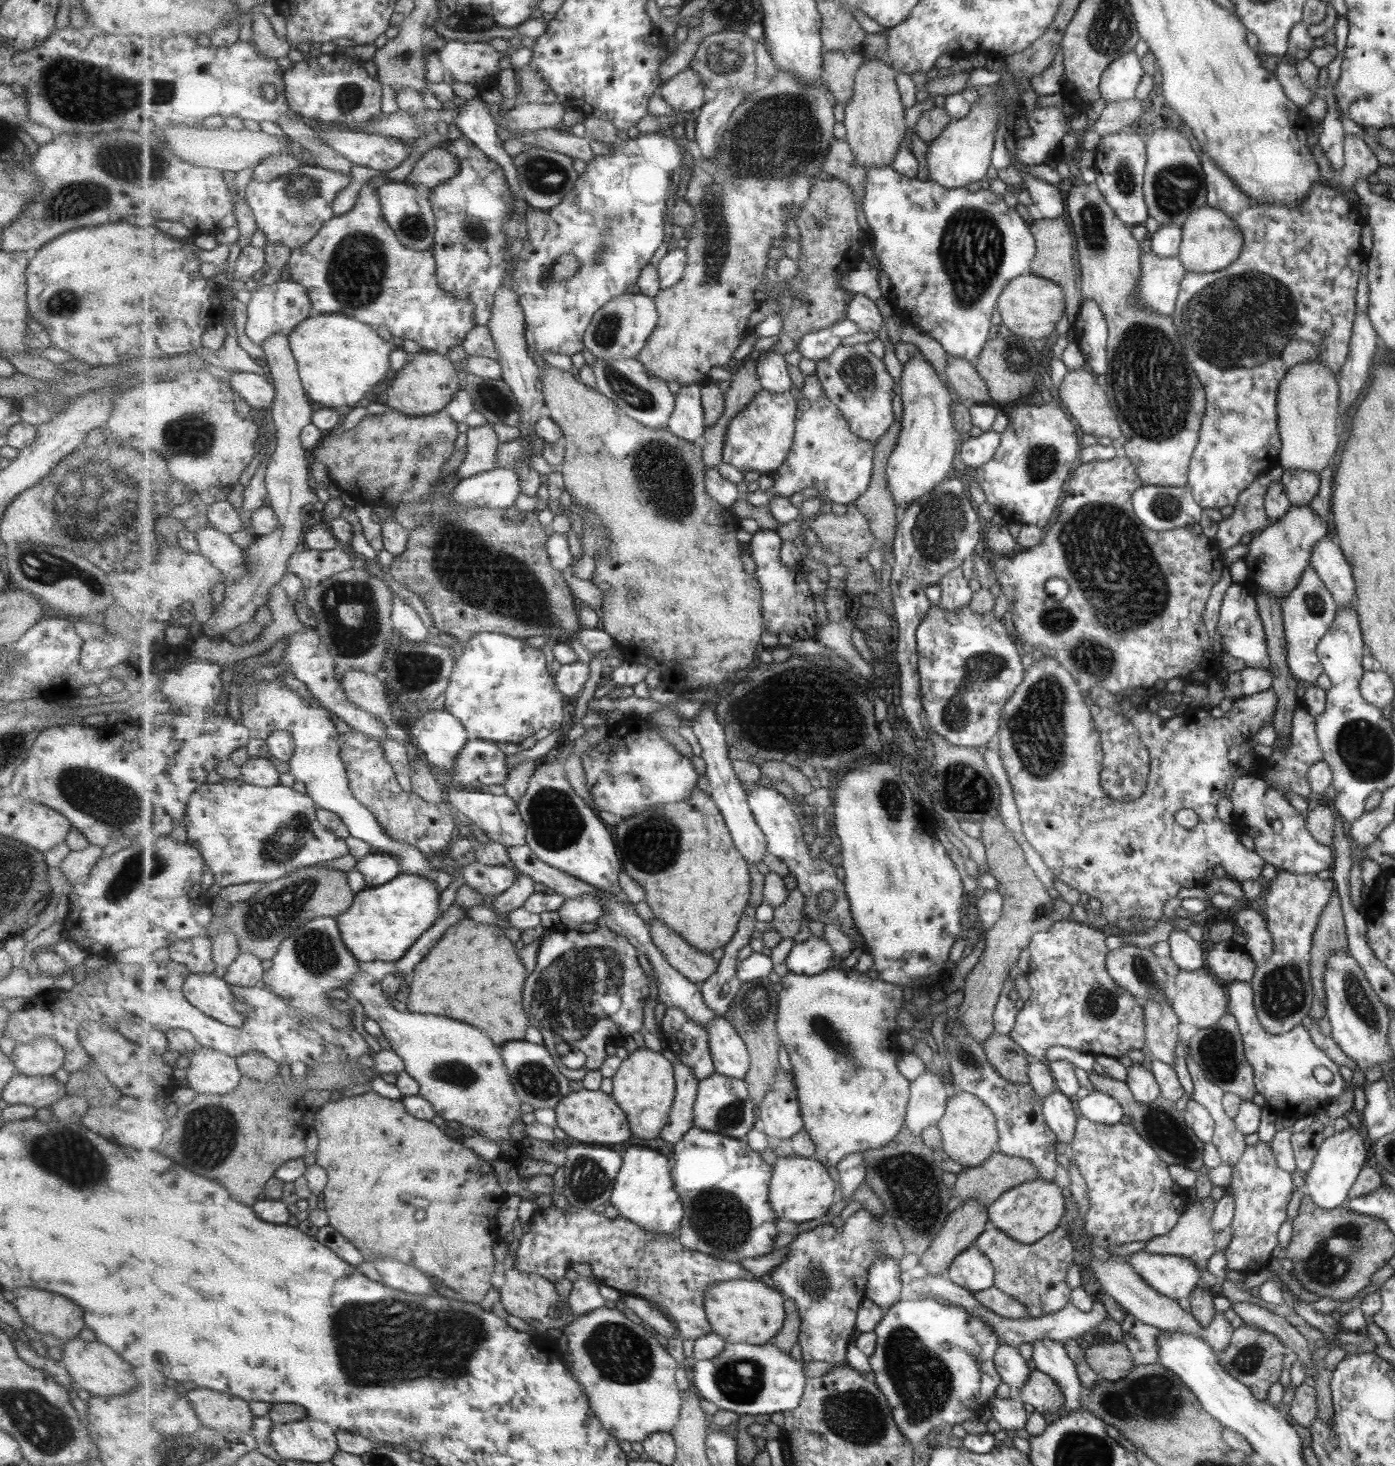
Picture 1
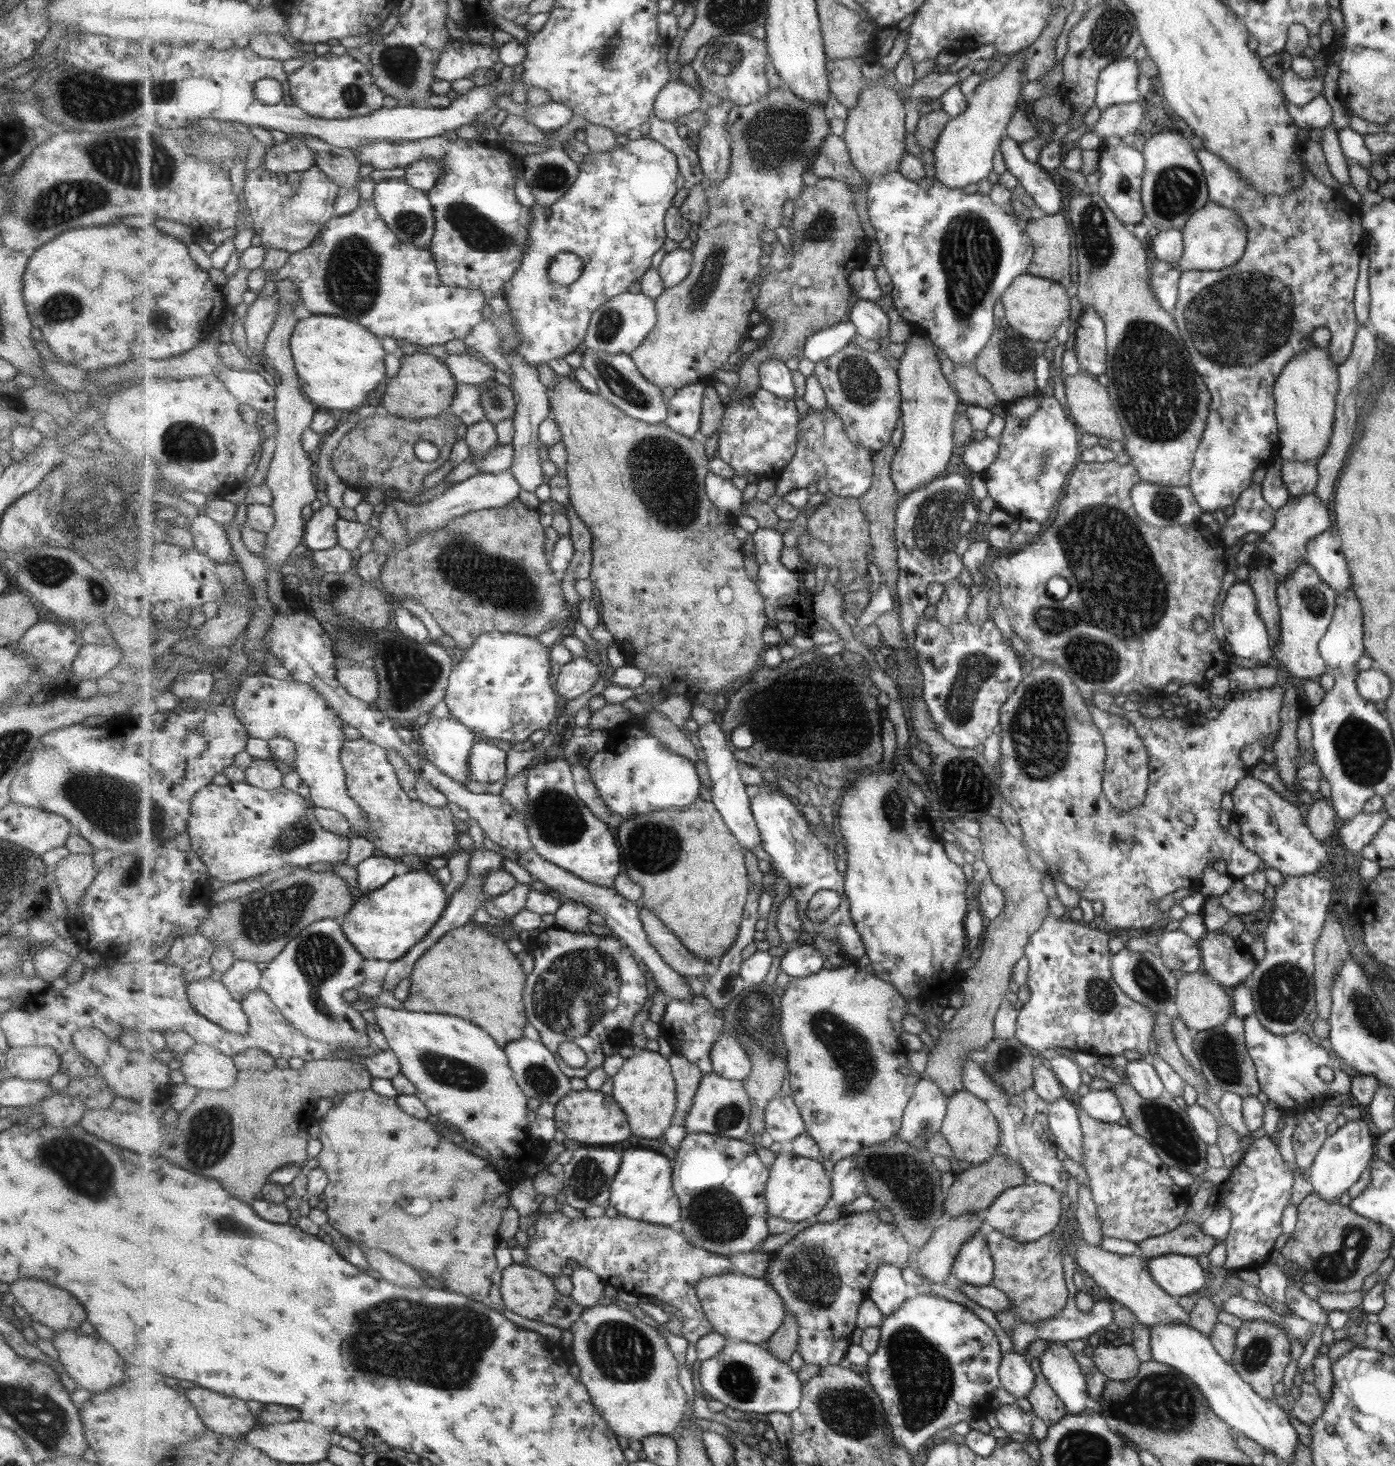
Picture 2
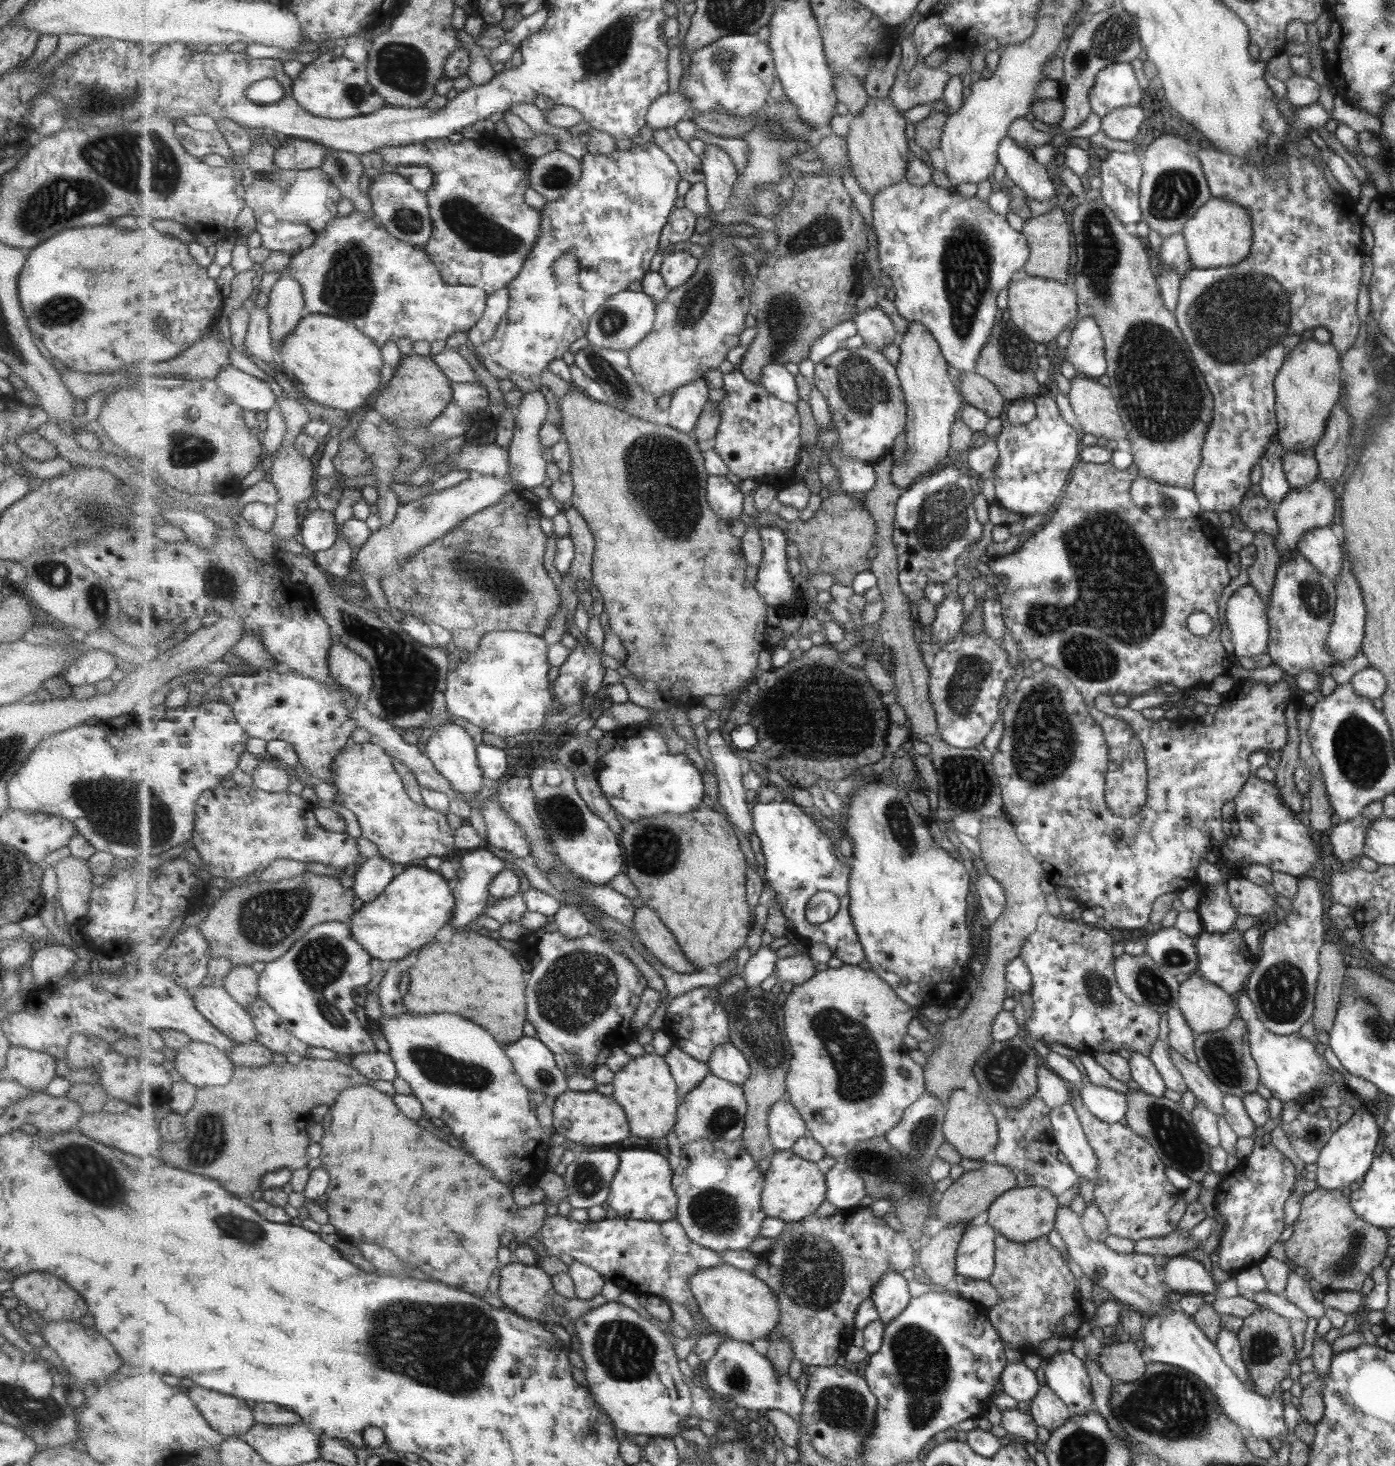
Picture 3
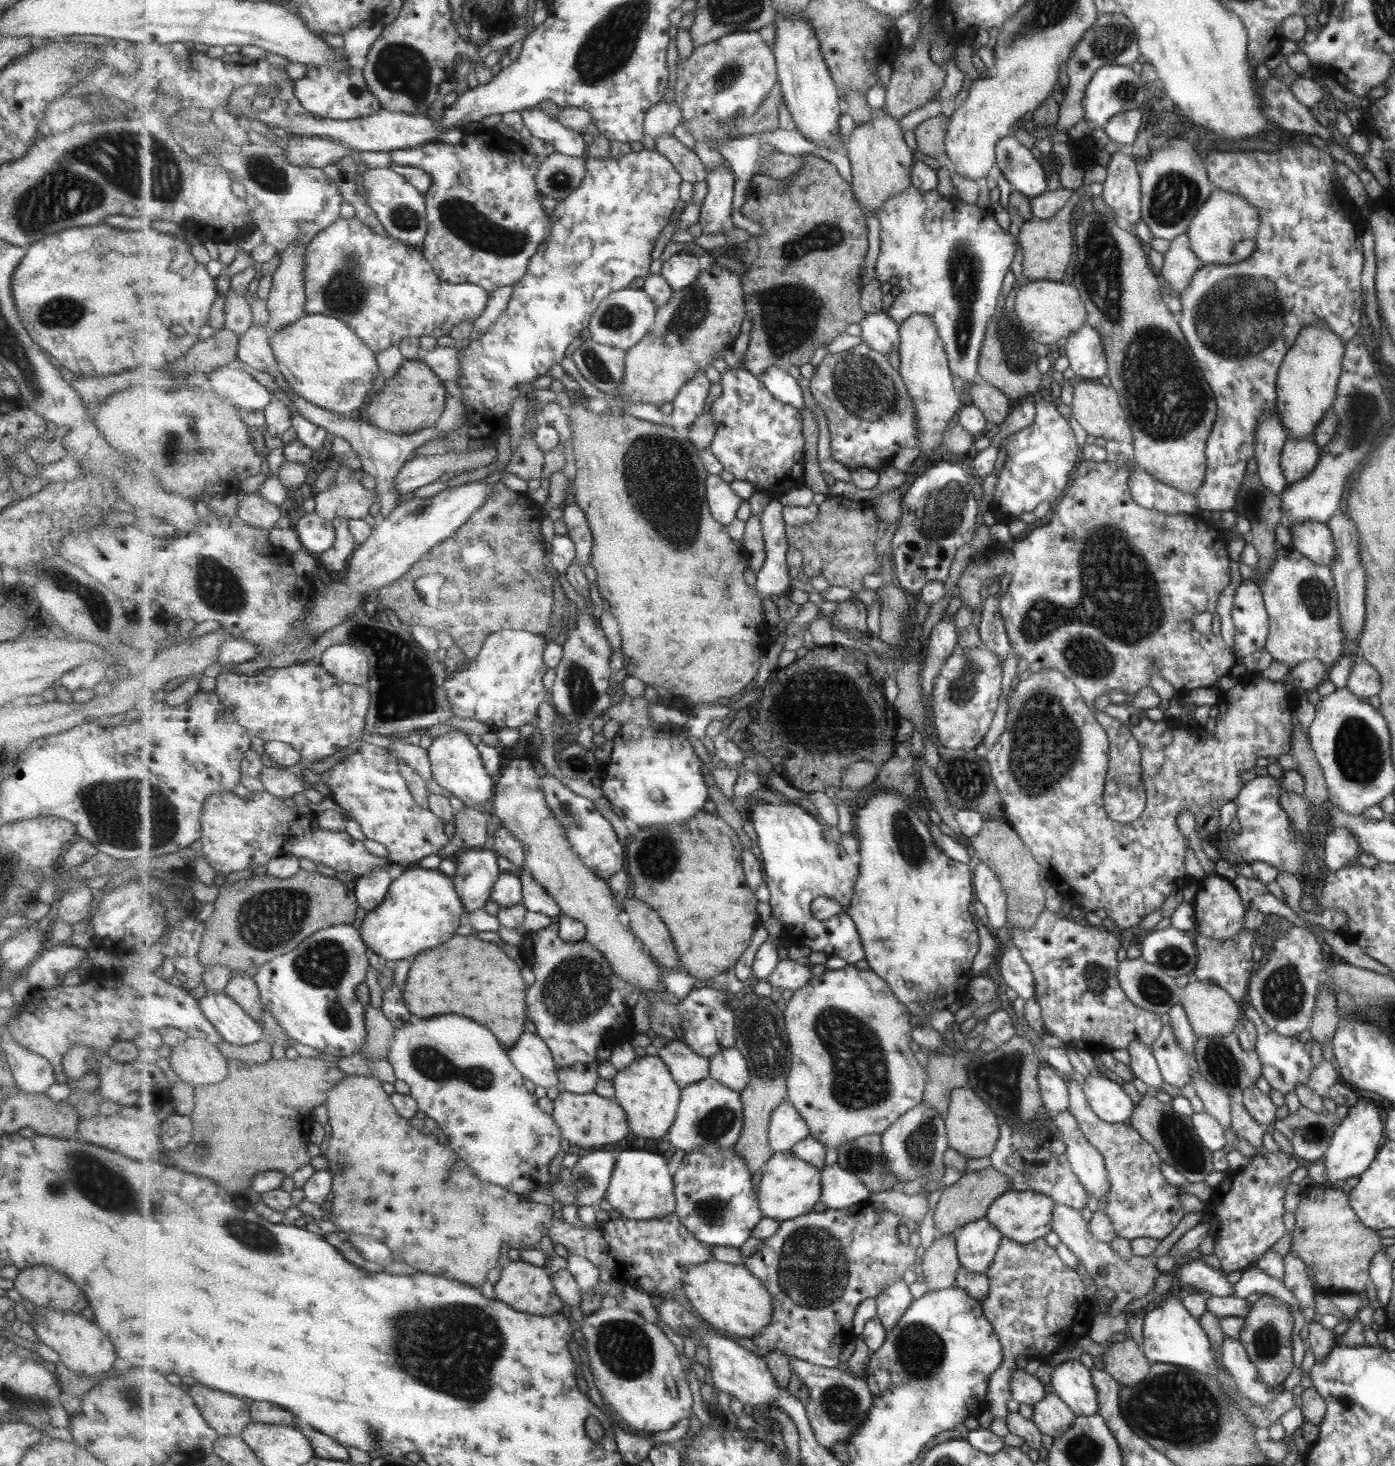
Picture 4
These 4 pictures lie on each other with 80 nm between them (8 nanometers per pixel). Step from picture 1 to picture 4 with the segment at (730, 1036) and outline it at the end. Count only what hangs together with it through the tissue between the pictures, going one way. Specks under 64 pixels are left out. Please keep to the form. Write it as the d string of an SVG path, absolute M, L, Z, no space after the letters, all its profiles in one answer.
M735 1046L723 1049L710 1058L710 1076L735 1092L743 1092L750 1083L750 1068L748 1057Z

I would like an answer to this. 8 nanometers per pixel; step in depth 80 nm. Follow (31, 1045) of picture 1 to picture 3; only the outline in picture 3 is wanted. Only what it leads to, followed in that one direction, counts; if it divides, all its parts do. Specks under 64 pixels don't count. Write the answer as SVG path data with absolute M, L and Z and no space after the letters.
M9 1045L6 1075L25 1088L44 1090L55 1078L55 1059L39 1050Z

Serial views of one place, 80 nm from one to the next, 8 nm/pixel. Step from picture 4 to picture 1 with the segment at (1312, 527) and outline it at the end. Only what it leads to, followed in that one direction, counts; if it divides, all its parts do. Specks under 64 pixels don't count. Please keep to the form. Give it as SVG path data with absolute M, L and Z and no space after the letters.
M1326 536L1312 546L1309 566L1319 575L1321 582L1332 593L1337 606L1343 610L1353 604L1355 583L1352 567L1344 558L1339 543Z

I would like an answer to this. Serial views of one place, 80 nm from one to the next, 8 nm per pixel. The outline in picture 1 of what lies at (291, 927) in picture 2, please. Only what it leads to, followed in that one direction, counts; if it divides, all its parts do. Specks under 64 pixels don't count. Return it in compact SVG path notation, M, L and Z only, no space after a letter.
M319 865L295 870L283 878L267 883L250 900L233 904L227 916L216 916L208 926L210 938L224 930L238 936L241 953L256 954L261 960L272 960L280 944L305 926L321 917L339 918L356 902L356 893L347 882L347 873Z

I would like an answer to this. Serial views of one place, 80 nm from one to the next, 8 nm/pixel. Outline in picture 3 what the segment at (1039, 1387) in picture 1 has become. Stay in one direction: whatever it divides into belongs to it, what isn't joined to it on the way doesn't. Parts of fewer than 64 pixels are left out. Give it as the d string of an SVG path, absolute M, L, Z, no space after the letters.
M1041 1386L1039 1393L1031 1400L1029 1408L1029 1414L1032 1415L1036 1426L1043 1426L1048 1432L1063 1426L1073 1415L1068 1406L1047 1386Z

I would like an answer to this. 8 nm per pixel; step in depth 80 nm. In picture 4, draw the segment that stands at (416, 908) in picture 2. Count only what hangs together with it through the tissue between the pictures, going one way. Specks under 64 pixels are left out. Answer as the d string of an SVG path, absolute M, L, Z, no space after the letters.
M405 868L403 874L394 880L389 893L381 907L371 913L367 913L361 923L362 937L368 944L371 952L380 956L380 960L405 960L409 956L417 956L421 952L439 948L441 944L449 942L453 936L467 929L467 910L463 906L463 900L457 894L456 883L438 868L426 870L423 868Z

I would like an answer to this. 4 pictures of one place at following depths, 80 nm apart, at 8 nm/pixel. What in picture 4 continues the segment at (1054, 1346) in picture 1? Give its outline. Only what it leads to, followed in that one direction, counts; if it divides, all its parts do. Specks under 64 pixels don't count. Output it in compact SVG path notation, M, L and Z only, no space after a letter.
M1079 1361L1057 1364L1051 1372L1049 1385L1076 1417L1097 1414L1099 1406L1091 1371Z

